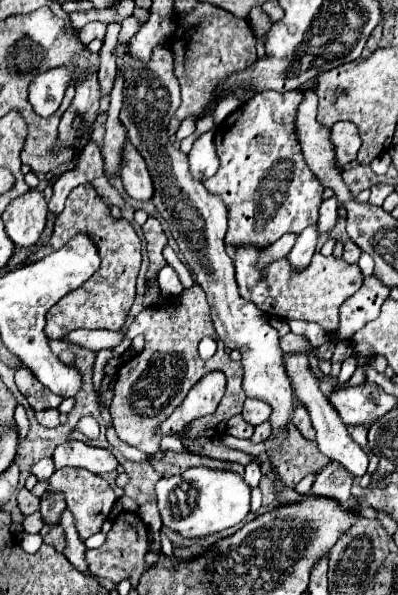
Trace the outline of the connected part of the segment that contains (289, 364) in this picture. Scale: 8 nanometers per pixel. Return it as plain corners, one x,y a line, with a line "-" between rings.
305,352
301,354
283,354
283,366
285,366
285,372
291,380
291,386
293,386
293,392
297,396
297,400
303,402
303,406
309,410
311,414
311,422
313,422
313,428
317,432
317,444
319,444
319,450
331,458
331,460
337,460
339,464
343,464
353,476
361,478
365,472
367,472
367,454
365,450
347,434
347,426
341,422
341,416
337,414
337,410
331,406
331,402
327,400
327,396
319,390
319,380
317,376
311,372
311,364
309,364
309,356

